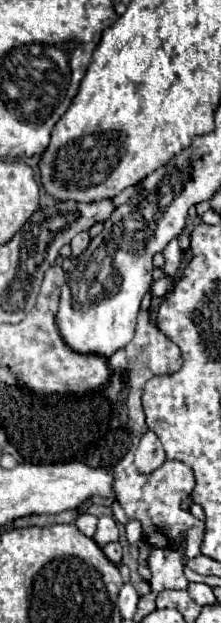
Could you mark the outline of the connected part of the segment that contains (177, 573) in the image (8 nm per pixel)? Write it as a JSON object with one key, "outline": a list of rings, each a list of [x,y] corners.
{"outline":[[[162,548],[150,550],[148,568],[152,572],[150,578],[152,592],[158,594],[162,590],[186,590],[188,580],[182,572],[184,560],[186,558],[180,550],[162,550]]]}

